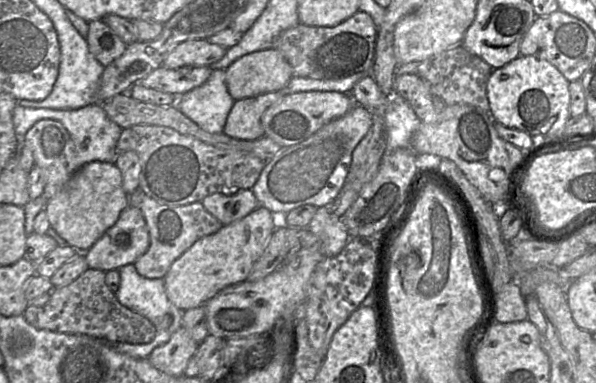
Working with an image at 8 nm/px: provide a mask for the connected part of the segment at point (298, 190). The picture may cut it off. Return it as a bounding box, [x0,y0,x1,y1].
[251,104,372,217]

